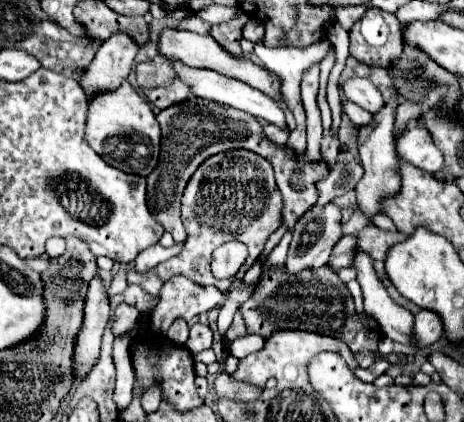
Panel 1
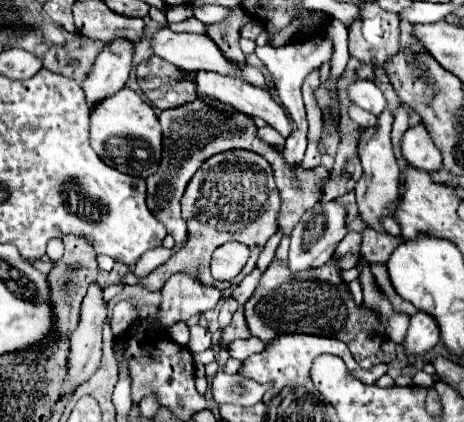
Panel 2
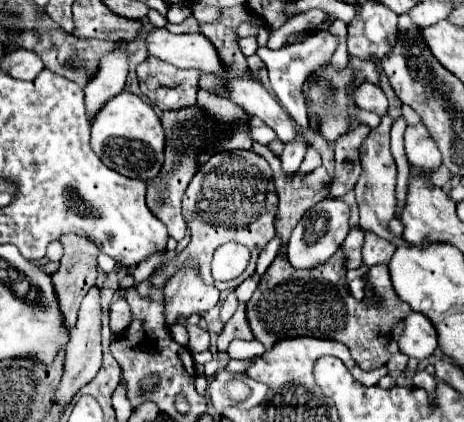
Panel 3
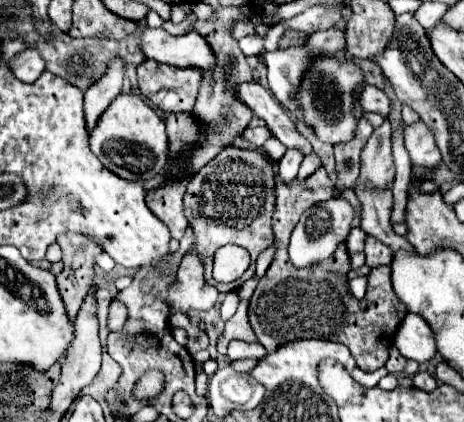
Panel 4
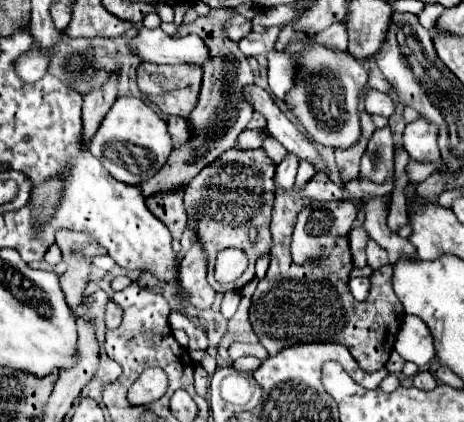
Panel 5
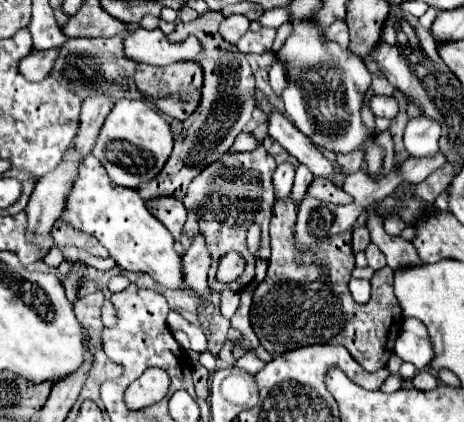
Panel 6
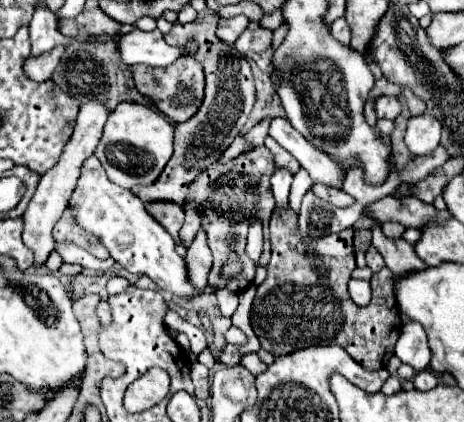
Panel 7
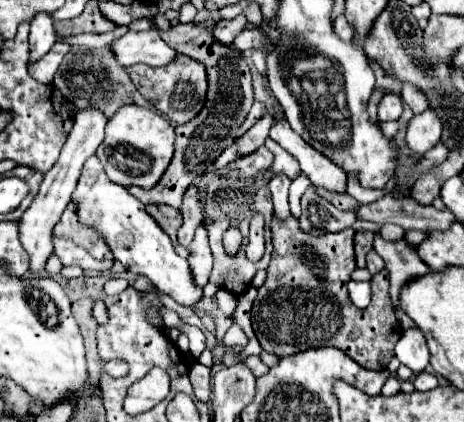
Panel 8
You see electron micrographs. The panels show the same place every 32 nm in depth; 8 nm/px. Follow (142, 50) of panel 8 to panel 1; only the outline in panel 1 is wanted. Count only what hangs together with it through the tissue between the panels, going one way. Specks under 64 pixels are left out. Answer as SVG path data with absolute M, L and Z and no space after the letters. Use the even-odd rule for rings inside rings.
M166 28L158 36L158 52L160 52L160 56L164 56L172 62L182 62L190 68L206 68L206 70L220 72L224 76L232 76L236 80L244 80L246 84L260 88L264 94L270 94L274 100L280 102L280 96L276 96L276 76L272 76L272 72L264 72L264 68L256 66L248 58L234 60L236 56L228 56L228 52L224 52L224 48L220 48L220 44L216 44L216 40L212 40L212 36L200 36L194 32L180 32L180 30Z

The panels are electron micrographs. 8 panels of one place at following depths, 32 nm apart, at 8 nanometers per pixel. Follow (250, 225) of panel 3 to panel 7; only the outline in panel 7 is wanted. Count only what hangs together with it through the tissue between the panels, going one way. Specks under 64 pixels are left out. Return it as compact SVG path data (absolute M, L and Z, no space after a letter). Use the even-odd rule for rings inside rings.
M260 146L252 152L240 154L238 158L230 160L228 164L214 164L212 168L208 168L206 172L202 172L194 184L190 186L192 190L192 198L196 200L198 208L202 210L202 228L208 234L208 244L210 250L214 254L214 266L210 270L210 284L214 288L228 288L234 294L240 294L242 290L246 290L252 280L254 280L254 272L258 266L266 266L270 260L270 240L268 240L268 222L270 216L274 212L274 198L270 192L270 176L274 174L274 158L270 154L270 150L266 146ZM252 218L260 218L264 224L264 252L260 258L260 264L252 262L246 252L246 234L248 234L248 226ZM230 230L238 230L238 242L236 242L236 254L240 260L240 274L236 274L234 278L222 278L222 266L228 262L228 252L230 248L226 246L226 234Z

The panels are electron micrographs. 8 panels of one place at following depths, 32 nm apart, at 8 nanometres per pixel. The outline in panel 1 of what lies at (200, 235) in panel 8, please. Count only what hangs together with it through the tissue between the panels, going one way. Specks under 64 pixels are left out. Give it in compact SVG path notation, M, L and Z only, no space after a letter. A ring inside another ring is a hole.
M174 276L160 290L160 302L154 308L150 326L164 336L174 320L183 318L189 321L202 312L216 308L222 300L226 300L226 296L218 288L200 286L186 276Z

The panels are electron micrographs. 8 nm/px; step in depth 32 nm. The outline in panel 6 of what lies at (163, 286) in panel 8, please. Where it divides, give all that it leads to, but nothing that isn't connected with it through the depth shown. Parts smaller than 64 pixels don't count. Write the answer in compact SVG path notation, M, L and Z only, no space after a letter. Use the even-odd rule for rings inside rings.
M91 154L80 162L78 178L72 186L60 222L68 222L78 230L92 234L124 270L146 272L168 290L190 290L184 284L182 258L174 250L172 234L146 210L144 200L136 190L114 186L100 160Z

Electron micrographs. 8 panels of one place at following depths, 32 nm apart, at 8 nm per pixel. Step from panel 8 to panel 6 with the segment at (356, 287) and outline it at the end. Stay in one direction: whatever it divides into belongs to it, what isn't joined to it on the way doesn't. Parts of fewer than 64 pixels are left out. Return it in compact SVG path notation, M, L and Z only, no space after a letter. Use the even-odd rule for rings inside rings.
M350 280L350 294L358 304L366 304L370 300L370 282L368 280Z

